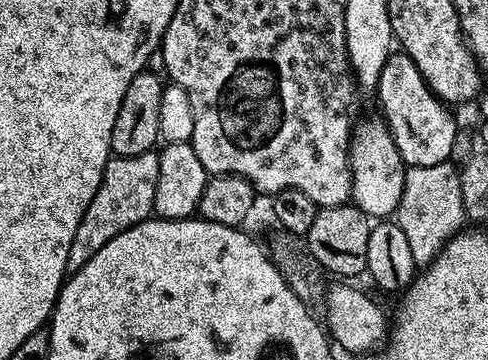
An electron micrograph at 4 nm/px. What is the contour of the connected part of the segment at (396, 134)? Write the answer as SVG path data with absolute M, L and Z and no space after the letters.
M392 52L387 57L374 93L379 94L379 106L383 109L381 117L390 128L397 152L401 152L408 167L441 164L452 157L450 154L455 150L455 118L428 88L417 64L413 64L408 54Z

